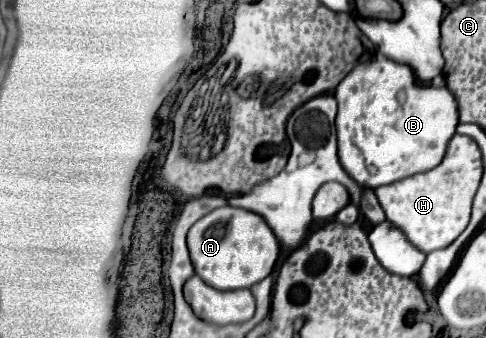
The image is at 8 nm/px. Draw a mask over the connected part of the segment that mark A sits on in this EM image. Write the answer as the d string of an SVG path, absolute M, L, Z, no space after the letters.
M220 207L198 219L188 231L188 249L196 275L218 291L252 287L272 273L280 255L280 245L268 223L238 207Z

